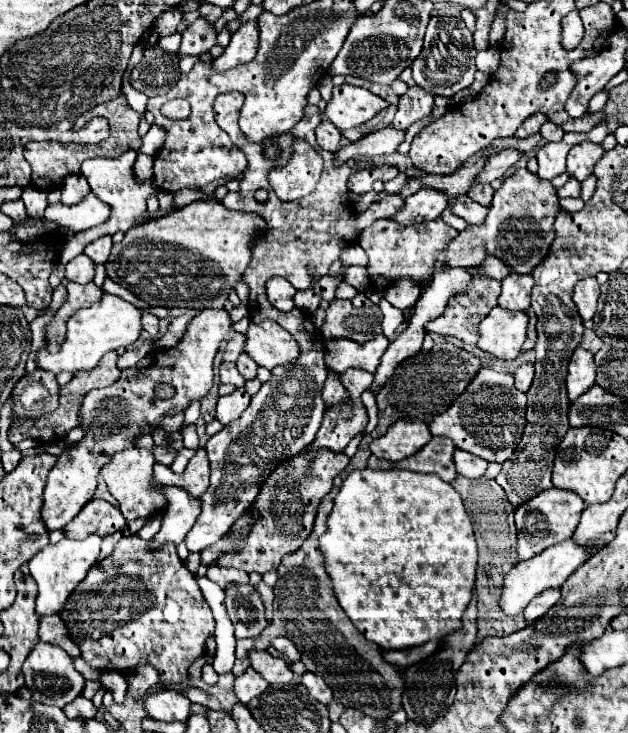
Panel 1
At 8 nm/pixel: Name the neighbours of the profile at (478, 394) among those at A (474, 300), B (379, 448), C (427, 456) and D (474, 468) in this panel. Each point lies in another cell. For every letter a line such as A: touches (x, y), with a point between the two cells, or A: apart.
A: apart
B: touches (429, 430)
C: touches (446, 437)
D: touches (472, 454)

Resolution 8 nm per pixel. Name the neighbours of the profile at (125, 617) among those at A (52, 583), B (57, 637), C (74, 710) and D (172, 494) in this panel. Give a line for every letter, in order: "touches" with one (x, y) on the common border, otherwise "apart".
A: touches (83, 577)
B: touches (70, 635)
C: apart
D: touches (161, 547)

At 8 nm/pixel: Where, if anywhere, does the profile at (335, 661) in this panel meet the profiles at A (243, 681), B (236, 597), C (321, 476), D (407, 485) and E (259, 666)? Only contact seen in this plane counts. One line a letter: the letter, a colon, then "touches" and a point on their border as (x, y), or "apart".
A: touches (243, 673)
B: touches (256, 636)
C: touches (312, 526)
D: touches (330, 578)
E: touches (249, 650)

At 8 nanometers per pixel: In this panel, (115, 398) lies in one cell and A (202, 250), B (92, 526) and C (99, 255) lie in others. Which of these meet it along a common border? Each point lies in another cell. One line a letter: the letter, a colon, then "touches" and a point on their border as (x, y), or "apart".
A: touches (213, 308)
B: touches (78, 512)
C: apart

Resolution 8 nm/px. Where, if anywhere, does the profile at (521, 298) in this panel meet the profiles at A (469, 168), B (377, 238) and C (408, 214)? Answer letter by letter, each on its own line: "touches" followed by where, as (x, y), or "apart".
A: apart
B: apart
C: apart

